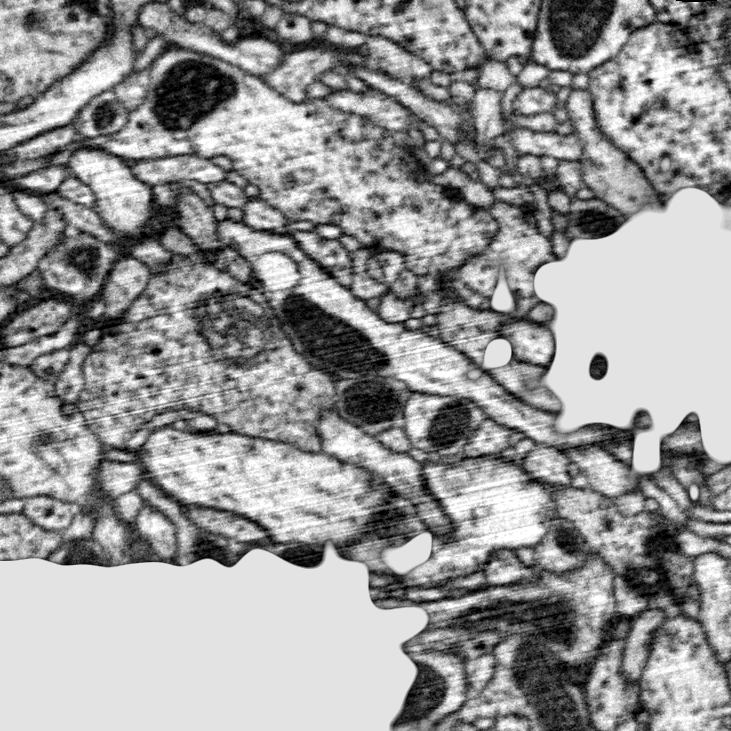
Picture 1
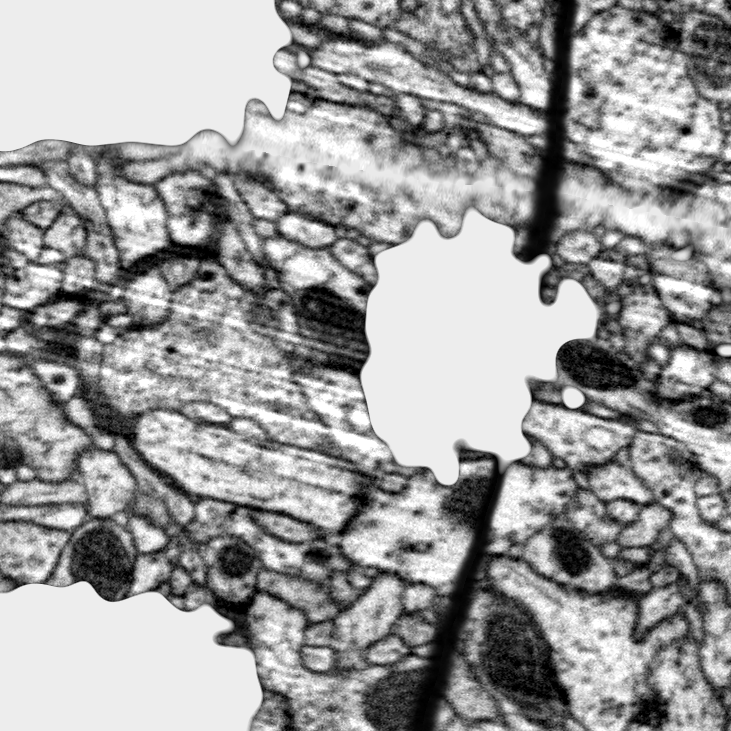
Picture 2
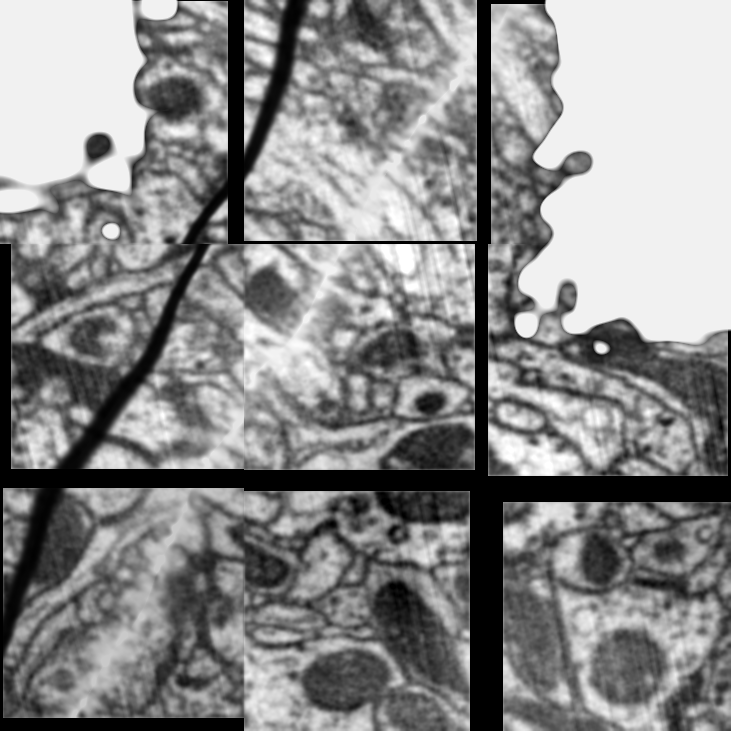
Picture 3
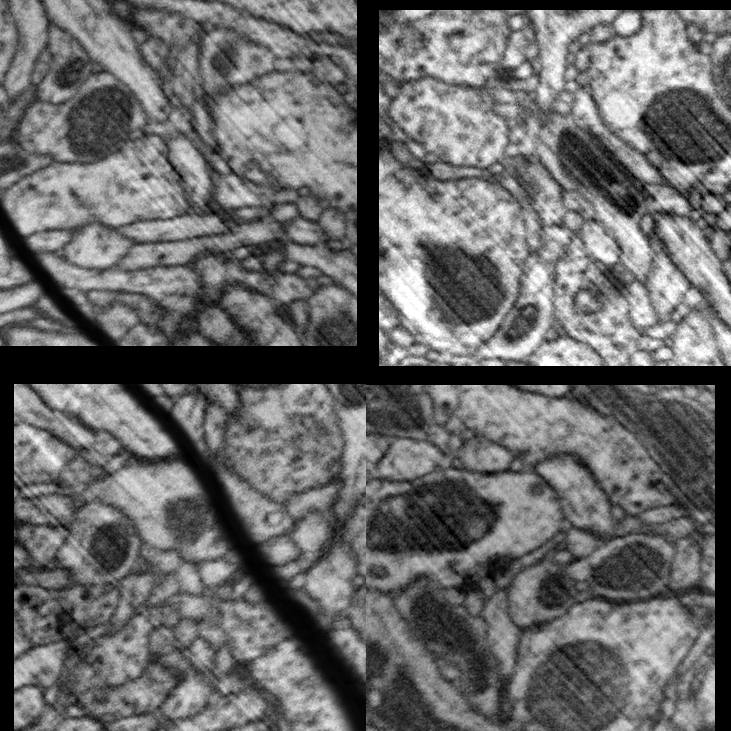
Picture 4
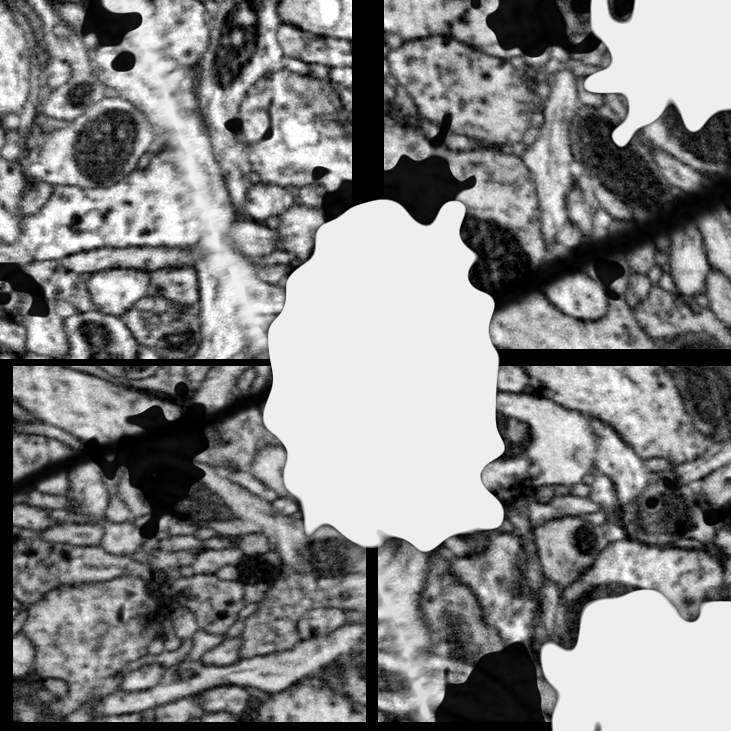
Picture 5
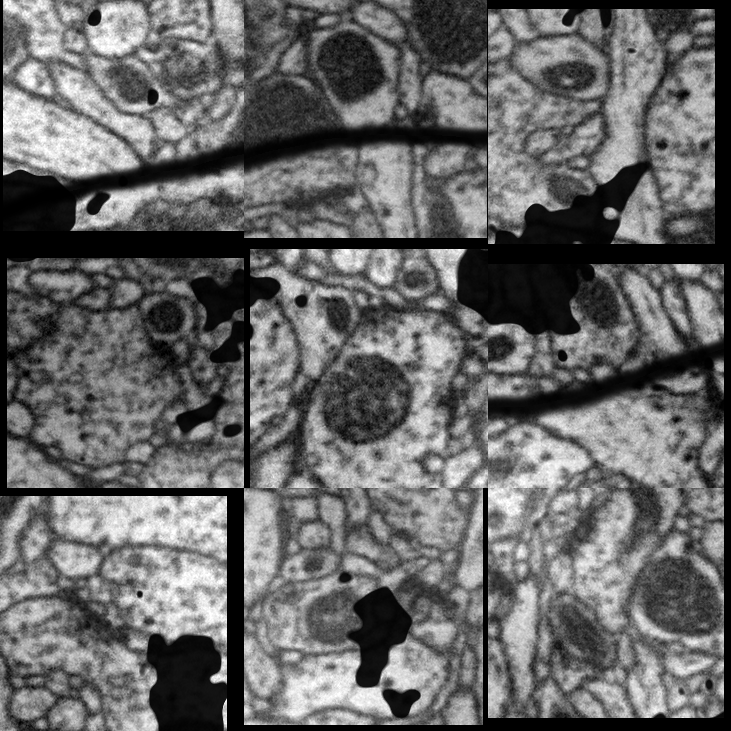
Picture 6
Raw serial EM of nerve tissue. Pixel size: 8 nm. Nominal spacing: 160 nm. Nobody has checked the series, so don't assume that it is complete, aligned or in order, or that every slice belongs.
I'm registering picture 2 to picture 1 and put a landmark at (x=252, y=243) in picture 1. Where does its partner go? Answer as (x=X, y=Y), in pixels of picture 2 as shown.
(x=276, y=248)

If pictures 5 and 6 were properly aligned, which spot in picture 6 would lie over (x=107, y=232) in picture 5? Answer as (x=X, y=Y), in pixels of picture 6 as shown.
(x=350, y=700)

